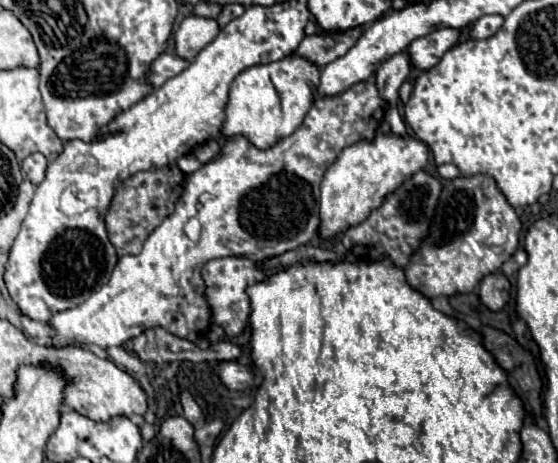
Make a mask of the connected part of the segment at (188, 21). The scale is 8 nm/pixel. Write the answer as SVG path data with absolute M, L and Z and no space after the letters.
M187 16L181 26L175 32L175 50L181 58L193 60L217 34L219 24L213 18L201 18L201 16Z

